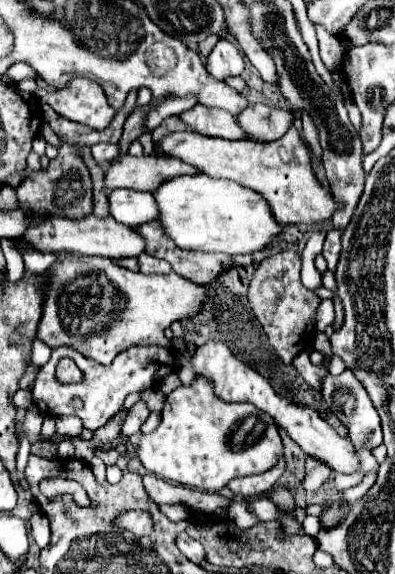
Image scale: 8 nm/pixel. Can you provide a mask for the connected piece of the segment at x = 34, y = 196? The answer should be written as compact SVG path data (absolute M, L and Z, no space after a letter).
M133 90L131 94L127 94L127 102L123 106L123 110L117 110L113 122L105 128L105 130L91 130L89 126L83 126L83 124L77 124L77 122L71 122L67 118L63 118L61 114L55 114L55 110L51 110L51 106L43 104L43 120L53 128L53 132L59 136L59 154L49 162L49 168L45 170L37 170L35 174L31 174L29 178L25 178L21 182L21 186L17 188L17 200L19 204L27 200L27 206L35 212L35 214L47 214L47 212L53 212L53 214L59 214L59 216L67 216L67 218L83 218L87 214L91 214L91 208L93 208L93 188L91 188L91 176L89 176L89 170L83 162L83 156L79 154L79 150L83 146L91 148L93 144L99 144L99 142L111 142L111 144L117 144L119 138L121 138L121 132L123 132L123 124L127 120L127 116L133 112L137 104L137 90Z

